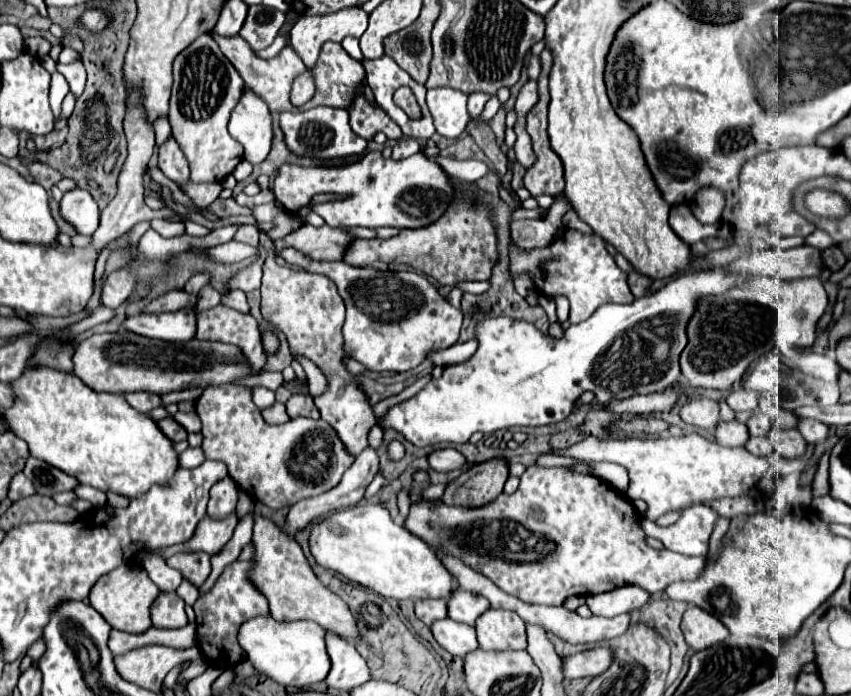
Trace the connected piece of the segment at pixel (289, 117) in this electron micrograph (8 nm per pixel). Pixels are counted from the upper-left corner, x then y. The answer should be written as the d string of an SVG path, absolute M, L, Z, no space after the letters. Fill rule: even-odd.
M313 107L307 111L281 113L281 129L285 133L285 143L293 153L315 157L321 161L349 157L349 155L361 155L367 149L367 141L351 131L349 113L345 109Z

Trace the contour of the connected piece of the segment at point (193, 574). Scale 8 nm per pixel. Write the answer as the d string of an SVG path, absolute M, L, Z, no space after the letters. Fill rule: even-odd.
M189 551L189 553L177 553L173 557L169 557L169 565L177 571L181 571L183 579L189 581L195 587L201 587L205 583L205 579L211 573L211 557L207 553L201 551Z

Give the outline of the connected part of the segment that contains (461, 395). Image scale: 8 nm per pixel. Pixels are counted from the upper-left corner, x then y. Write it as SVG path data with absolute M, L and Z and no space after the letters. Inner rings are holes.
M809 245L785 251L751 251L727 267L683 275L629 305L607 303L589 319L570 325L561 339L541 333L527 321L483 317L475 327L477 351L471 359L445 365L439 379L429 381L415 397L391 407L381 423L397 429L415 447L467 443L475 431L495 433L513 425L543 427L559 423L567 419L573 403L585 391L591 391L599 405L663 391L681 373L679 355L687 343L685 327L701 295L721 295L721 291L735 287L745 273L801 279L819 277L823 267L823 251Z

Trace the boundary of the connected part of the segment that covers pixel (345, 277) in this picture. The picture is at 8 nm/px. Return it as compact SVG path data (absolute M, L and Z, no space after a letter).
M275 249L277 257L283 257L291 265L299 265L305 271L321 273L329 277L347 307L343 323L345 351L367 365L371 371L395 371L403 373L427 359L429 353L447 349L459 339L463 321L461 309L453 307L439 295L423 275L415 271L377 271L371 267L353 267L345 261L313 261L297 249Z

